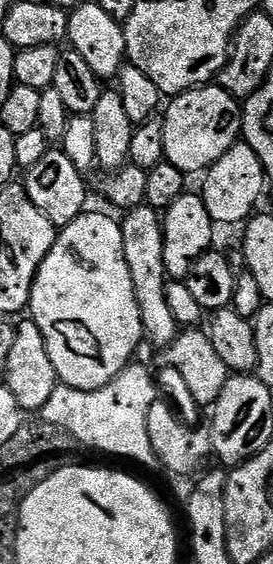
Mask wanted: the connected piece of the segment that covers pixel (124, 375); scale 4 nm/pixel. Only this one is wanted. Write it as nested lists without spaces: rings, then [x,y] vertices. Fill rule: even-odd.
[[[131,364],[99,390],[77,390],[59,385],[48,396],[48,404],[40,412],[41,421],[56,428],[64,428],[83,447],[103,450],[118,458],[131,458],[134,462],[154,462],[155,455],[148,436],[148,414],[159,397],[154,378],[142,366]]]

